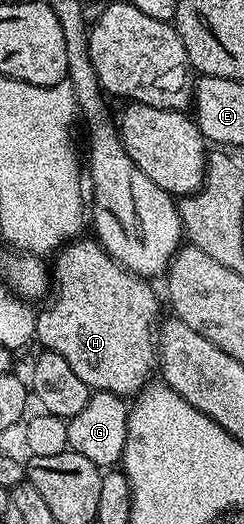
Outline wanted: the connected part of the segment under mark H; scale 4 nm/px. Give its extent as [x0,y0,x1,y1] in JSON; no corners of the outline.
[34,237,160,397]

